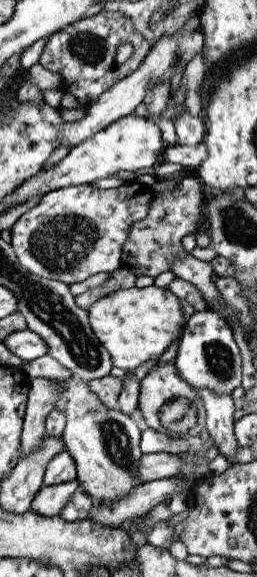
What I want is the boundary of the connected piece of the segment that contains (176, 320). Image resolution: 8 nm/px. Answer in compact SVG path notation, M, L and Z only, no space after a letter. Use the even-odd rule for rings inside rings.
M155 285L116 290L94 302L87 314L91 330L110 353L113 366L127 371L164 354L184 325L180 300L168 289Z

